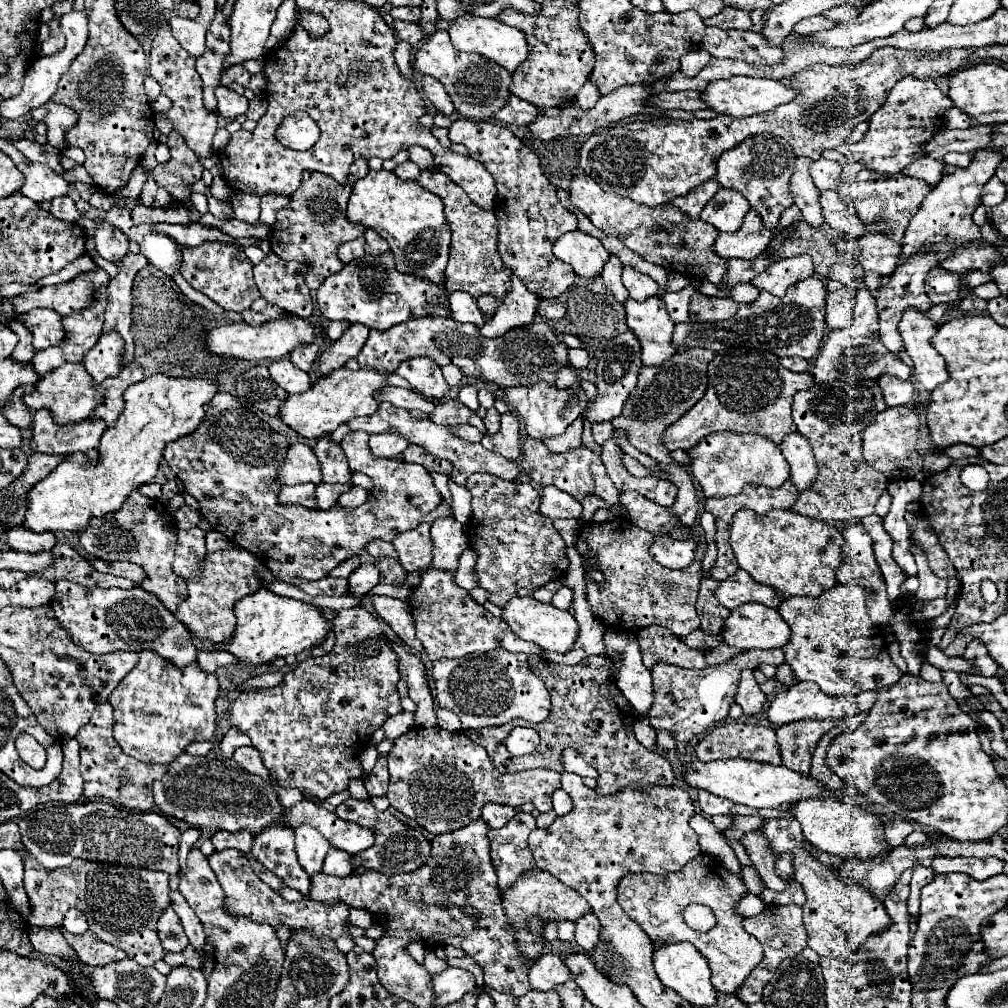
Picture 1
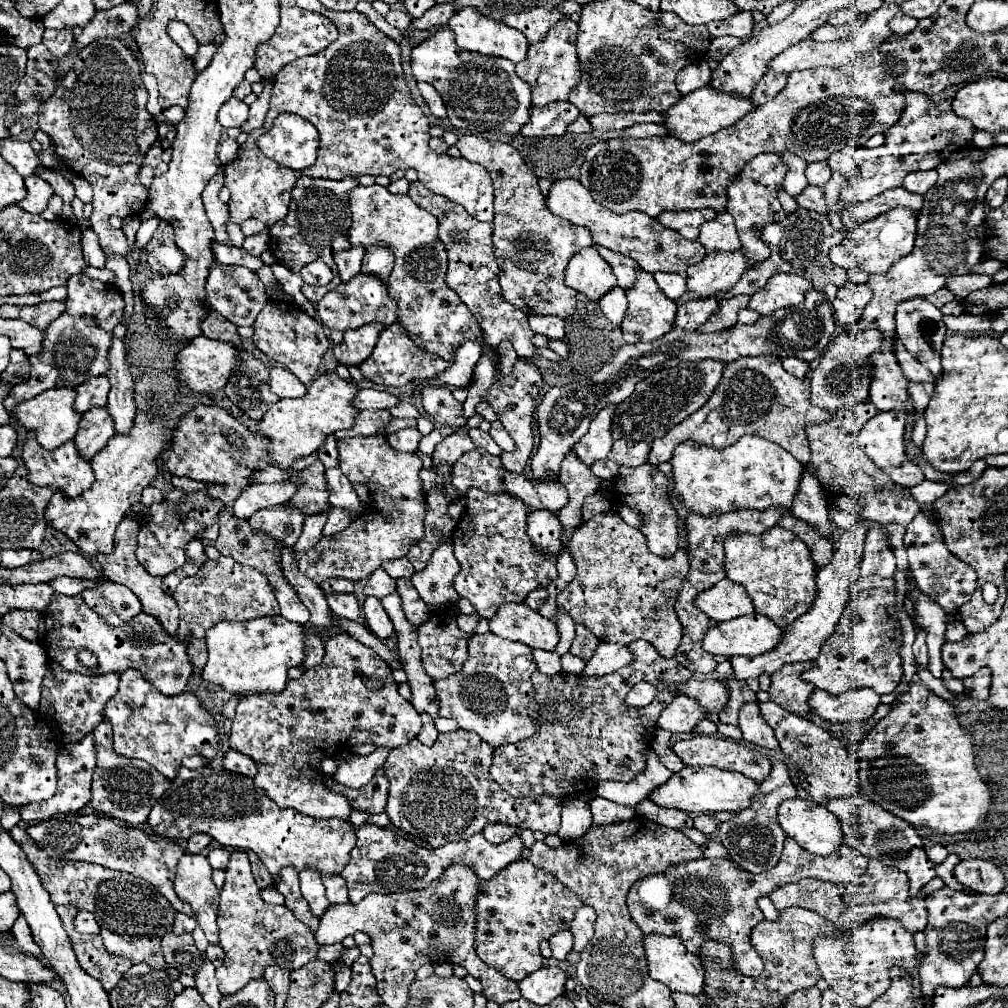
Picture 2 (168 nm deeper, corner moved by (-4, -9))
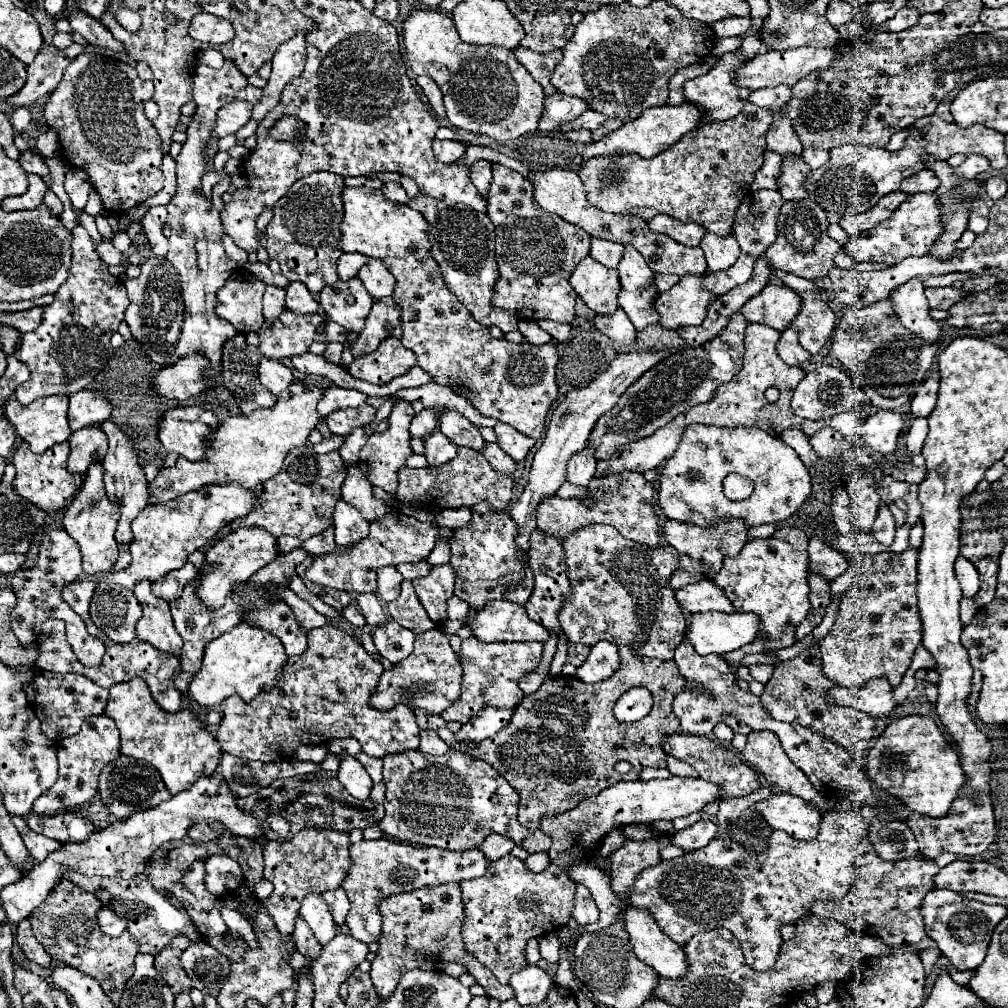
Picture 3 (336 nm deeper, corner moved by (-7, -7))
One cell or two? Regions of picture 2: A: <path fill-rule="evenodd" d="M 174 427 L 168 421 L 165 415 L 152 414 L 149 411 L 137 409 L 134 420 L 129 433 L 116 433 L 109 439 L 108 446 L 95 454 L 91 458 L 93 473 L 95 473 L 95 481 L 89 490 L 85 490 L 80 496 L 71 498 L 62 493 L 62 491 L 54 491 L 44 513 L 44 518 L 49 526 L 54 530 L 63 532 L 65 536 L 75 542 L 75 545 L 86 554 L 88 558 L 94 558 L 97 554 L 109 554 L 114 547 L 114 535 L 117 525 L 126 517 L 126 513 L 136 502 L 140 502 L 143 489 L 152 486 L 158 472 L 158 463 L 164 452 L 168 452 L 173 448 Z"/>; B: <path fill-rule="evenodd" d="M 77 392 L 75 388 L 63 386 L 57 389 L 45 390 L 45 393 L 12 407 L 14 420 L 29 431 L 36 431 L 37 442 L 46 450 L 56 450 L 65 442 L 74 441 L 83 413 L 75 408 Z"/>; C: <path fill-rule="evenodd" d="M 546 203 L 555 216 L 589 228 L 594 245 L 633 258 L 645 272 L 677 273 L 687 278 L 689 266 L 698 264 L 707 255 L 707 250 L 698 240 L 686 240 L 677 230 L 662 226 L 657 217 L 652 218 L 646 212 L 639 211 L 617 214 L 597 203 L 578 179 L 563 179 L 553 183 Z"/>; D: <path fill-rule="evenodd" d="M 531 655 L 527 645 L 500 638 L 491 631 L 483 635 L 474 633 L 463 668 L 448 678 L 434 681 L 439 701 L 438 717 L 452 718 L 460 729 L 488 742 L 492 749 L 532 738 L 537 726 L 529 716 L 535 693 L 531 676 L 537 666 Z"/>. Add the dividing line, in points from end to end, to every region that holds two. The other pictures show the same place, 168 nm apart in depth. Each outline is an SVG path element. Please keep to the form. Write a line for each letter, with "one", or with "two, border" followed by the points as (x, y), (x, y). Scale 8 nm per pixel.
A: one
B: one
C: one
D: one

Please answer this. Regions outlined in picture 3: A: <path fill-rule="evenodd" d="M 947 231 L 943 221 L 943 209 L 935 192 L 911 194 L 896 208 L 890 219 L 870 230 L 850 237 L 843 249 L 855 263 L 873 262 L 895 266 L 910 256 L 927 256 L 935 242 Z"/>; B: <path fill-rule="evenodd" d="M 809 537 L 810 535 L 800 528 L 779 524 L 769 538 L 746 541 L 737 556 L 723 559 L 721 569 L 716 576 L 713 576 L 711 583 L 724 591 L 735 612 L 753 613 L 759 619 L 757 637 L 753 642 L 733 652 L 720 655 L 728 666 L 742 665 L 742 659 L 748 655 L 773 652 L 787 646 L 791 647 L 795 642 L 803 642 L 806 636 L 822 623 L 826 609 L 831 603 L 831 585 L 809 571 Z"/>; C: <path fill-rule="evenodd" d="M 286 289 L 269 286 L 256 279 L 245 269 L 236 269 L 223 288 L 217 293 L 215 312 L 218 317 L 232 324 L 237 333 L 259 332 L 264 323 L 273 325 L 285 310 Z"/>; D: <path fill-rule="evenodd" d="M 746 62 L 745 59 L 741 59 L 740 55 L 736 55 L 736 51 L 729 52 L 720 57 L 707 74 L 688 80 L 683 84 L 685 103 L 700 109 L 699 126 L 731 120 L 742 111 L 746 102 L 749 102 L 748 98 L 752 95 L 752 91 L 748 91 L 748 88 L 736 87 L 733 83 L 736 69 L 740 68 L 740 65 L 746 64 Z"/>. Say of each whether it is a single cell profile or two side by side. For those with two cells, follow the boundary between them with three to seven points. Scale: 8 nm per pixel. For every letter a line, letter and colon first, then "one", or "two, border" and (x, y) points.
A: one
B: two, border (808, 570), (807, 580), (810, 608), (805, 617), (794, 628), (795, 641)
C: two, border (266, 285), (262, 296), (261, 308), (265, 322)
D: one

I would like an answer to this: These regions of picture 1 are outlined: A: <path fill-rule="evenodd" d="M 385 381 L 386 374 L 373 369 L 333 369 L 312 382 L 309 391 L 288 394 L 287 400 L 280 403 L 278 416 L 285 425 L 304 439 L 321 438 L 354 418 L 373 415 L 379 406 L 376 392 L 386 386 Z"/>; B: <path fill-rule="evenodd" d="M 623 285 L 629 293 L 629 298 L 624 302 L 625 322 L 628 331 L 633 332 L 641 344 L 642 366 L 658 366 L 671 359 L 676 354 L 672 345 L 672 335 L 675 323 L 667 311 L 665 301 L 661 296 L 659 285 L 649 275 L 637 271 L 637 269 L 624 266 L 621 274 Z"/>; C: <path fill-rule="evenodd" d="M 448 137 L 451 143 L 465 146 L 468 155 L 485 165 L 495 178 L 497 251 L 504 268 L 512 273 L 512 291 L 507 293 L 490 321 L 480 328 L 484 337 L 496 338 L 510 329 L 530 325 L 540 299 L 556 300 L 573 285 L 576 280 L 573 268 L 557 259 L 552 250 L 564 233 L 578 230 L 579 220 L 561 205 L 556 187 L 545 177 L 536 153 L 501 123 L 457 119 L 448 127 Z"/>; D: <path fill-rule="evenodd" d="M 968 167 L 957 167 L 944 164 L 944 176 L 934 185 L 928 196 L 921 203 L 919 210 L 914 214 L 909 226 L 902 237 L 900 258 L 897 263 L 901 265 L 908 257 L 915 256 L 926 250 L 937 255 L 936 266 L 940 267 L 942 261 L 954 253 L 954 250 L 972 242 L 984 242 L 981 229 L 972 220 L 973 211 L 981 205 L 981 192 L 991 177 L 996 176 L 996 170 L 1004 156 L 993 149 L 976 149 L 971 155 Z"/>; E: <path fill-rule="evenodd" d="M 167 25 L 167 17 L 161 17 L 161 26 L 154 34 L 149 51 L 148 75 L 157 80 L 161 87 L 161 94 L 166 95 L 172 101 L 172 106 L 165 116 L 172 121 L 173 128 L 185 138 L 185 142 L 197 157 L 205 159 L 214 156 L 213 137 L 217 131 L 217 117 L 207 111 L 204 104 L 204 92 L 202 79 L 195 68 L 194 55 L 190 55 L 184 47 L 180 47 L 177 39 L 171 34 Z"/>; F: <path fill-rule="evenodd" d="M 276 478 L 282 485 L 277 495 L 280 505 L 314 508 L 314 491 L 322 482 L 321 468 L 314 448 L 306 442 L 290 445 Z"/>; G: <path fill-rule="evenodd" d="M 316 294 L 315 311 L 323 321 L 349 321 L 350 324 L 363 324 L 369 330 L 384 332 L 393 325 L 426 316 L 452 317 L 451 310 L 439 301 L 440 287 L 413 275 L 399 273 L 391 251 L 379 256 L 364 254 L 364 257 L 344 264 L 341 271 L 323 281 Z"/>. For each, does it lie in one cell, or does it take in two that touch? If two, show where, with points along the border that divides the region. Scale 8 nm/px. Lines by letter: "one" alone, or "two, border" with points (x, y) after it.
A: one
B: two, border (660, 295), (651, 295), (645, 300), (636, 300), (631, 296), (629, 297)
C: two, border (512, 276), (514, 275), (538, 300)
D: one
E: one
F: two, border (282, 485), (311, 482), (315, 486)
G: one

